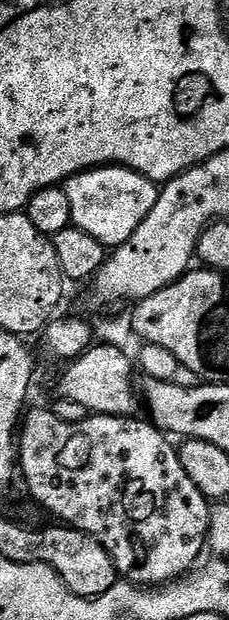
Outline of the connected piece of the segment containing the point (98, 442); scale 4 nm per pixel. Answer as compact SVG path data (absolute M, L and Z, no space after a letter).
M41 407L35 408L28 415L29 412L24 416L19 427L19 475L20 478L21 475L25 478L25 487L29 490L30 497L39 506L50 511L54 515L54 520L94 538L110 555L118 576L124 577L134 585L150 589L160 587L163 583L172 583L174 579L188 575L190 571L198 566L209 538L211 503L195 485L195 481L191 481L191 477L187 477L187 469L183 469L178 448L176 446L172 447L168 443L170 440L167 438L166 432L154 427L152 422L144 421L145 423L140 423L140 418L137 417L90 414L89 418L72 423L71 421L59 421L59 417L55 417L52 409L45 408L44 411Z

